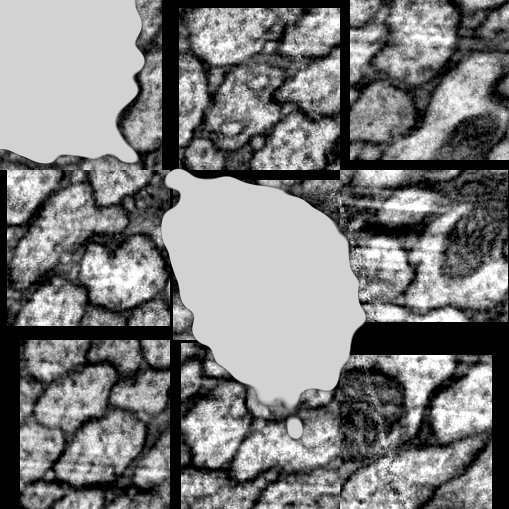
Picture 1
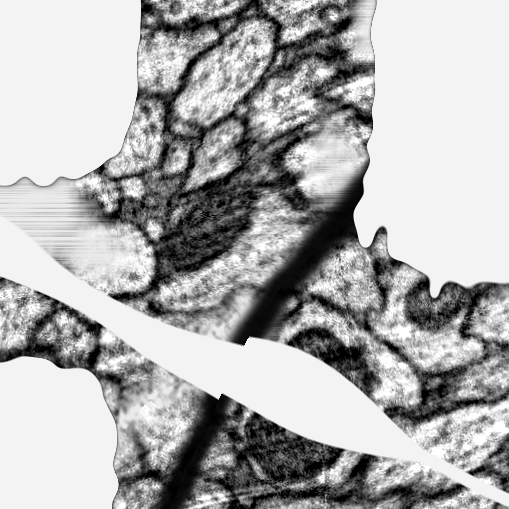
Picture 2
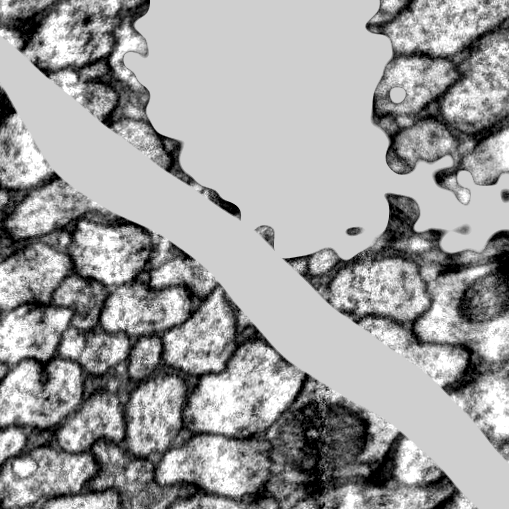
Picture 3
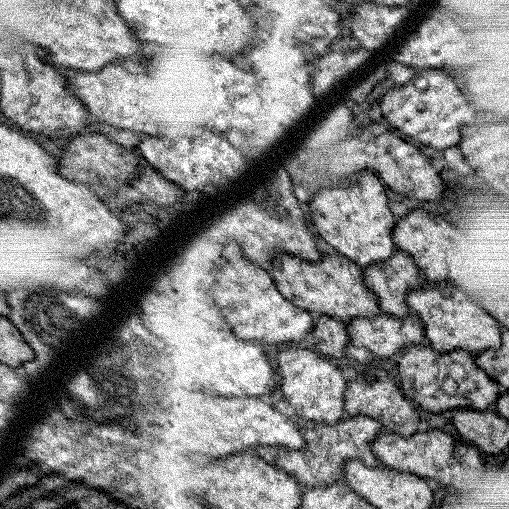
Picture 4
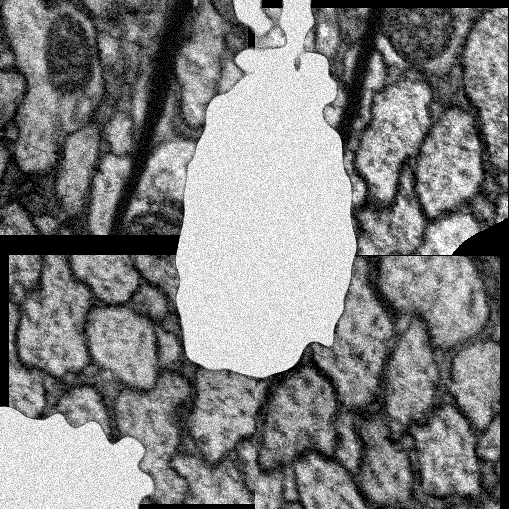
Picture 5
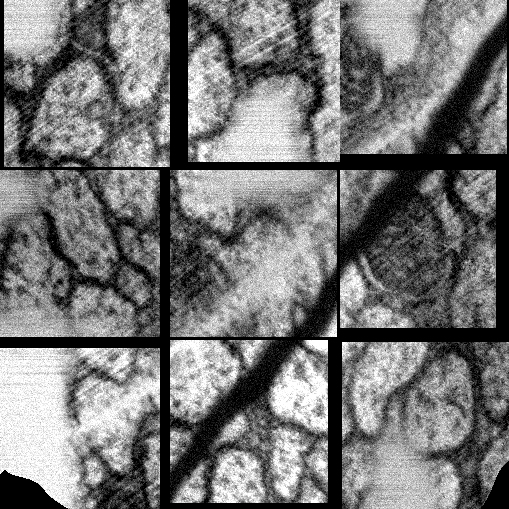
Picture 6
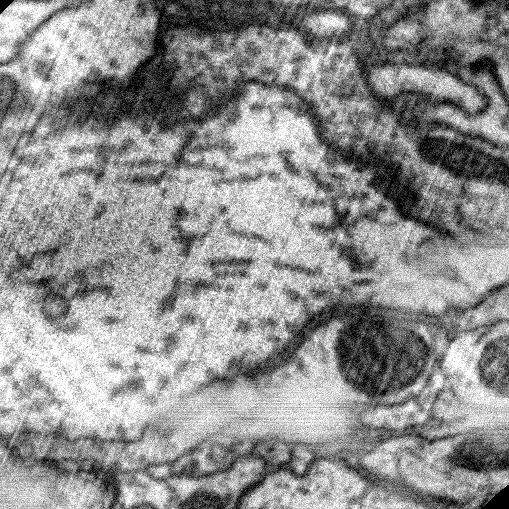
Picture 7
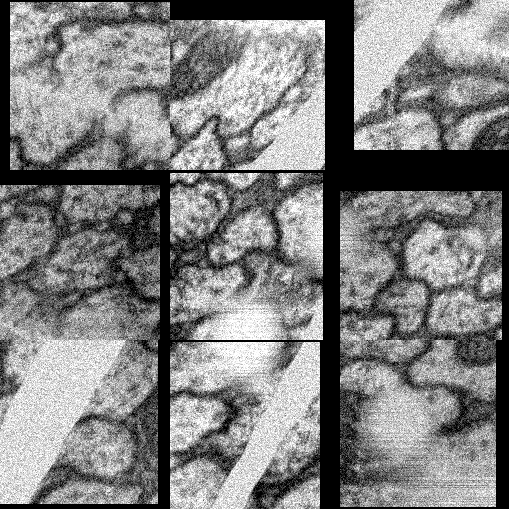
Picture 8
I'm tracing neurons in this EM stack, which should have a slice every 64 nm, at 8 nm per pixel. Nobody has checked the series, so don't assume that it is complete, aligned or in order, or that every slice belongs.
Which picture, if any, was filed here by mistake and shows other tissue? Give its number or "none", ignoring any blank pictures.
7

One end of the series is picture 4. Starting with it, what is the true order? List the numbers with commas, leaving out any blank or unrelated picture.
4, 3, 8, 1, 6, 2, 5

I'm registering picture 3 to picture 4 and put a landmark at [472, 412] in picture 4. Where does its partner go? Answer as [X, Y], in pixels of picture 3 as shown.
[13, 425]

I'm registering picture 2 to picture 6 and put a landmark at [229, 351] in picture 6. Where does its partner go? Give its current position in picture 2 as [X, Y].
[159, 263]

